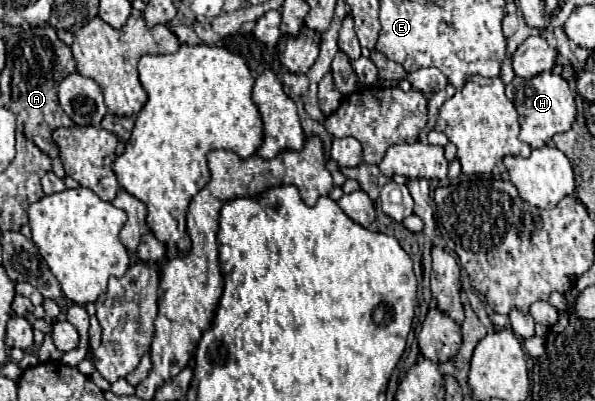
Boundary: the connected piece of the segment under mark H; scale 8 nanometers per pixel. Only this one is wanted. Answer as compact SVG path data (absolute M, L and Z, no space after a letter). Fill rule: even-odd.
M541 73L533 79L515 77L507 85L507 97L519 113L519 123L521 123L519 139L523 143L527 143L531 149L539 149L539 147L547 145L553 139L553 135L569 131L577 119L575 95L571 93L567 81L555 73Z

